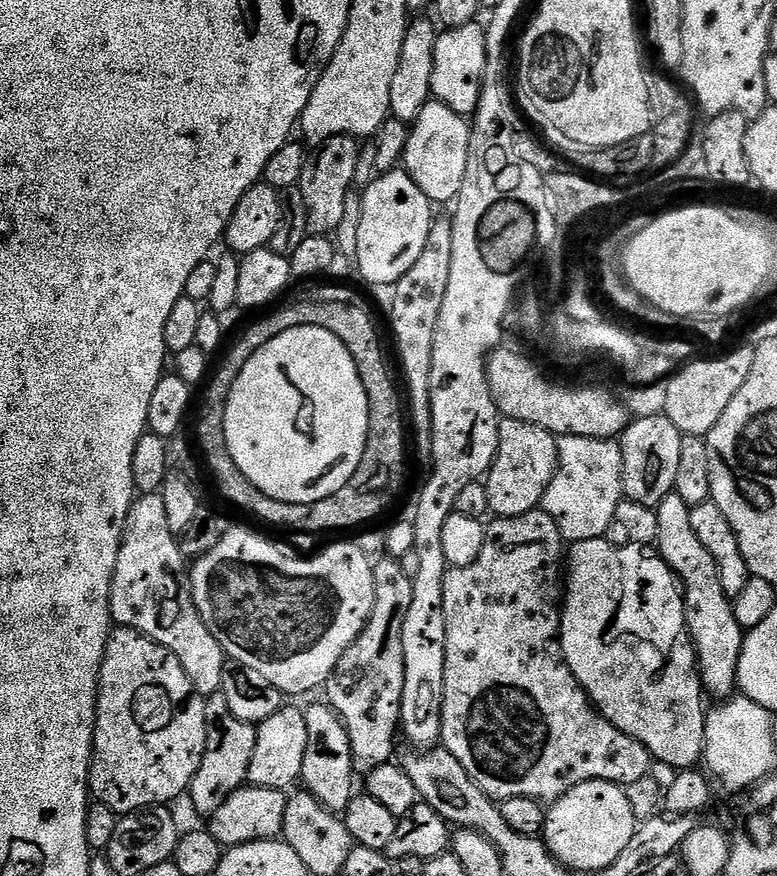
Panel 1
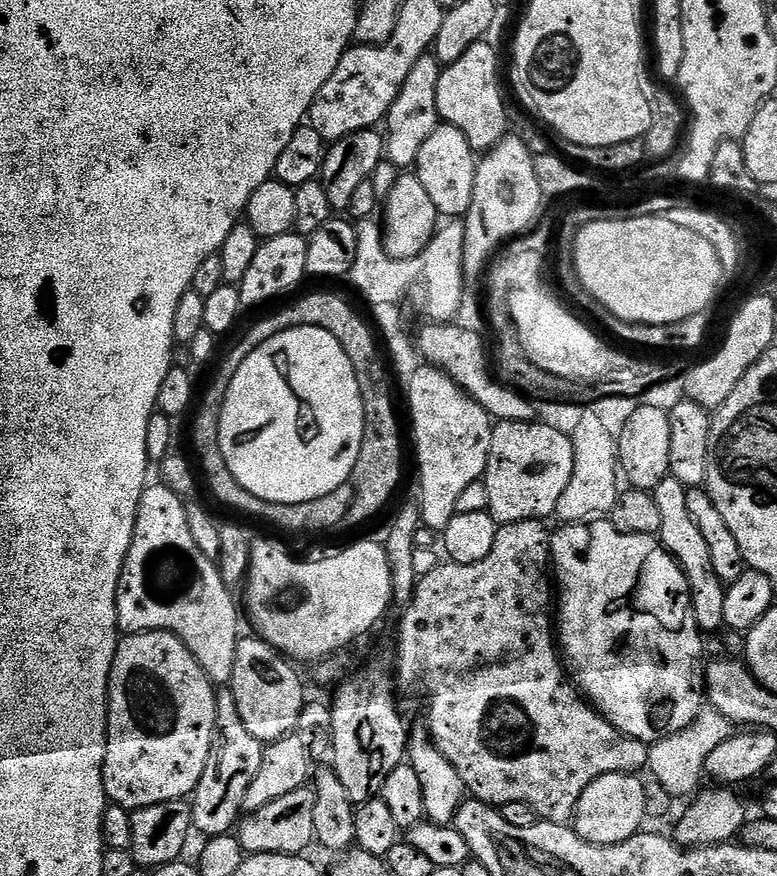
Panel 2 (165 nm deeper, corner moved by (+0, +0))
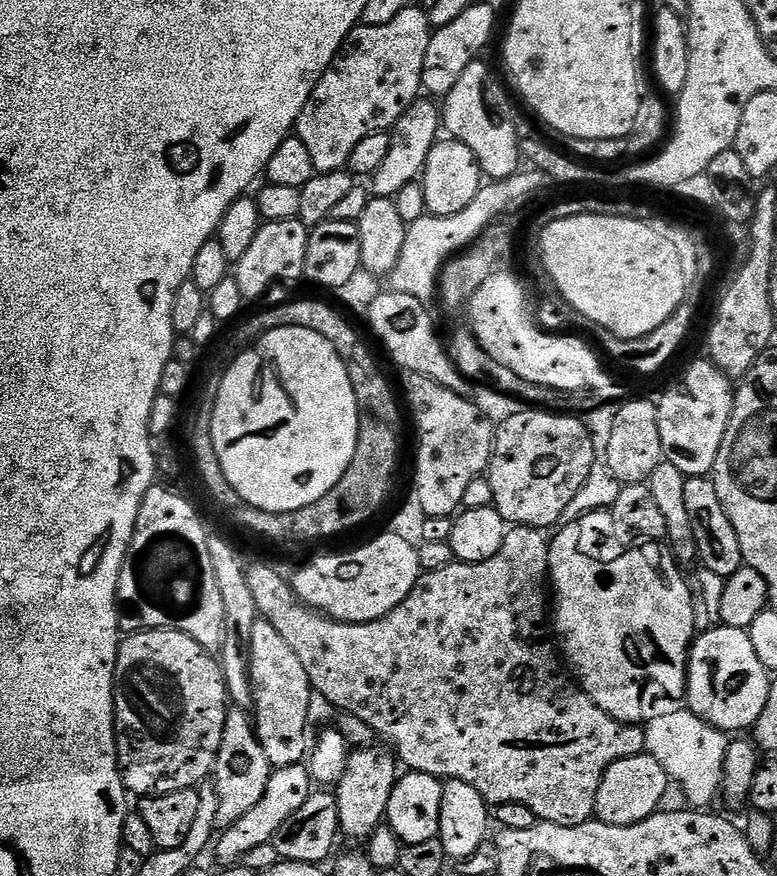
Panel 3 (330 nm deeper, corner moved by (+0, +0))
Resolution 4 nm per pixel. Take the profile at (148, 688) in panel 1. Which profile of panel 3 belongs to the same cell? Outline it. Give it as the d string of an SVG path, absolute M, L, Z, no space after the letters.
M145 628L142 632L125 635L120 642L118 658L116 659L116 753L120 759L120 773L124 779L124 786L133 797L161 796L170 794L174 790L186 790L203 785L204 780L213 775L216 767L218 746L222 742L222 730L226 726L226 714L230 707L228 691L224 675L220 669L217 657L208 651L190 634L182 634L173 628Z

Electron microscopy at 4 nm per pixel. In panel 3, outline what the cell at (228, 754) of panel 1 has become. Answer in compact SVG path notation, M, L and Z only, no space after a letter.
M229 707L214 769L214 787L218 794L217 829L231 828L234 822L238 822L238 818L242 818L242 814L250 814L250 810L254 810L262 794L266 794L266 786L273 771L271 762L262 750L262 742L258 742L256 737L253 717L245 709Z

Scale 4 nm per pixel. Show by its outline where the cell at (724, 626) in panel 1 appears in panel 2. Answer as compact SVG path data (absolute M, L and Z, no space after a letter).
M672 475L652 492L654 502L658 502L658 511L662 518L662 526L658 533L658 539L664 549L671 554L680 564L680 569L686 574L688 585L692 591L692 609L696 619L696 627L701 633L719 633L724 628L724 608L726 598L724 590L726 585L714 574L714 565L710 559L710 550L702 539L702 533L698 526L694 526L694 518L686 506L686 494L688 489L682 482L678 482Z

